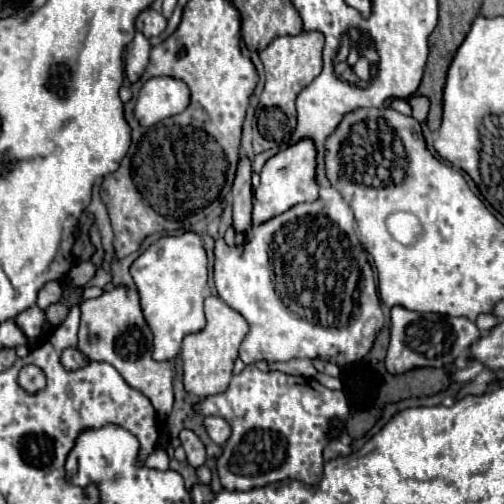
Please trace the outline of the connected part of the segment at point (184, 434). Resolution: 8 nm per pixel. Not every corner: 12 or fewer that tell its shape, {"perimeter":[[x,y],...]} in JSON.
{"perimeter":[[193,431],[179,433],[187,463],[201,467],[207,457]]}

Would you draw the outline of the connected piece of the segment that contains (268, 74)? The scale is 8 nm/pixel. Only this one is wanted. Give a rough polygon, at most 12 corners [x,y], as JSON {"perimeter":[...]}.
{"perimeter":[[319,31],[277,37],[259,53],[261,107],[295,121],[295,99],[323,67]]}

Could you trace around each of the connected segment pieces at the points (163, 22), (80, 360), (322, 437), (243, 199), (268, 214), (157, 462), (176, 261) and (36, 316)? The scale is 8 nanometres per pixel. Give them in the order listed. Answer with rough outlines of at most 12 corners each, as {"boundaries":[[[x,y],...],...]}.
{"boundaries":[[[153,9],[137,17],[135,27],[147,37],[159,35],[167,19]],[[69,347],[61,355],[67,371],[89,363],[79,349]],[[245,365],[193,409],[231,437],[221,485],[319,483],[343,391]],[[241,159],[233,183],[233,229],[251,229],[249,159]],[[315,147],[271,157],[255,189],[253,225],[317,199]],[[155,449],[147,467],[169,469],[169,457],[165,449]],[[197,233],[159,239],[131,267],[173,361],[205,327],[207,255]],[[35,305],[15,319],[29,341],[35,341],[45,313]]]}

